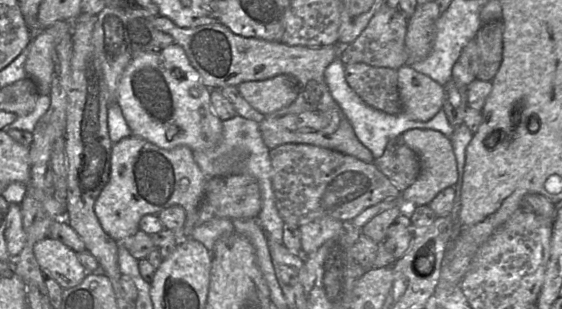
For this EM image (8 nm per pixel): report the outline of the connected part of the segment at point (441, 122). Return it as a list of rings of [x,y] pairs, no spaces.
[[[338,58],[334,60],[325,70],[325,81],[329,91],[342,109],[343,113],[351,123],[353,130],[359,141],[367,147],[375,159],[383,155],[388,142],[396,137],[401,137],[403,133],[411,129],[435,130],[451,138],[454,127],[449,123],[445,113],[440,110],[432,119],[426,122],[416,121],[405,114],[392,115],[378,111],[365,104],[359,96],[352,90],[345,78],[345,64]]]

